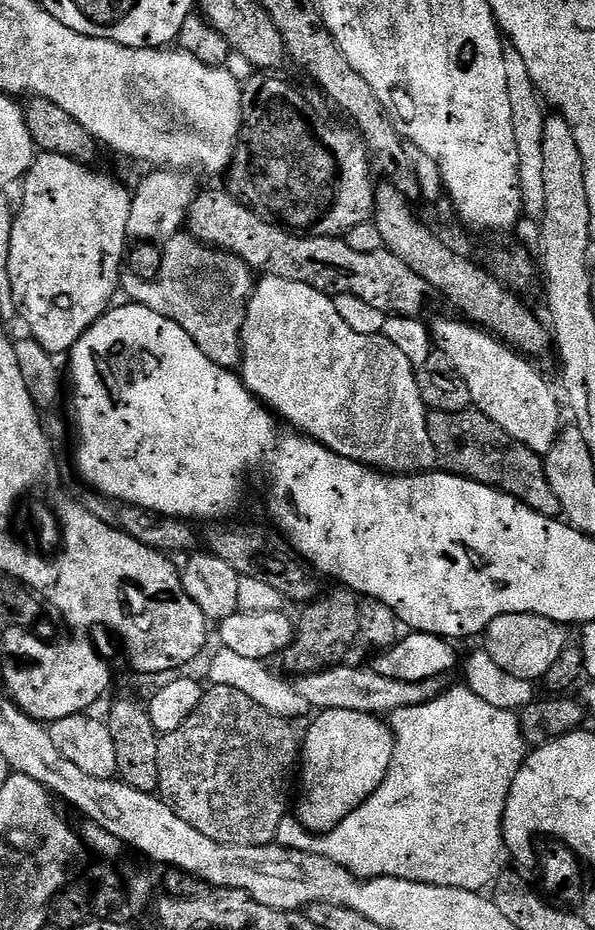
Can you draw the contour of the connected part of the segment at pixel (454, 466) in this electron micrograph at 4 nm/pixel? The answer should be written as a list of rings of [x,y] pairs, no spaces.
[[[479,410],[429,411],[428,429],[430,442],[434,442],[439,471],[496,488],[543,516],[556,518],[561,515],[558,497],[555,496],[550,482],[546,482],[541,453],[530,450],[530,446],[522,446],[518,438],[510,438],[510,434],[506,434],[502,426],[486,418],[486,414]]]

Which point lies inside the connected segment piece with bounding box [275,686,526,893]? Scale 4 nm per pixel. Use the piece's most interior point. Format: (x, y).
(438, 818)

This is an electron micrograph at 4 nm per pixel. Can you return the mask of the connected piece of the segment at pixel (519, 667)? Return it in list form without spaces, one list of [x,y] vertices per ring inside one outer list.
[[[502,614],[502,618],[494,618],[490,626],[482,633],[482,651],[490,654],[506,674],[514,674],[514,678],[526,678],[533,682],[543,681],[546,670],[562,654],[566,647],[565,629],[550,618],[542,618],[538,614]]]

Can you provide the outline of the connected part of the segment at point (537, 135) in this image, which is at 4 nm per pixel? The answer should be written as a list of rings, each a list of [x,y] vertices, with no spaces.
[[[505,45],[503,50],[505,63],[506,86],[509,91],[510,112],[514,127],[514,142],[518,149],[519,192],[523,200],[523,213],[533,219],[539,219],[544,214],[546,204],[546,186],[543,181],[542,137],[547,120],[546,112],[542,110],[542,100],[539,92],[530,78],[530,70],[523,61],[516,47]]]

